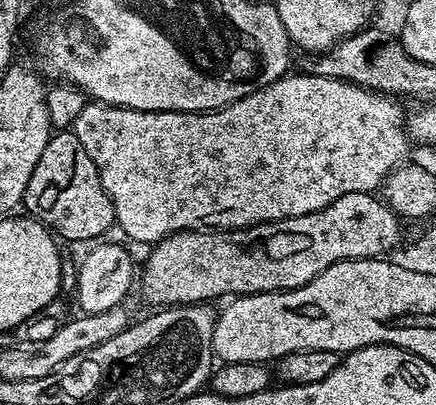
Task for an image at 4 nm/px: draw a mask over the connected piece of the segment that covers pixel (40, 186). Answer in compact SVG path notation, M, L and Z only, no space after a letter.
M70 130L57 131L46 142L46 150L42 150L42 158L38 158L34 174L30 174L30 186L26 186L22 204L27 215L39 220L57 237L65 236L68 240L95 241L116 223L114 206L102 186L102 178L90 154L86 154L82 142Z

